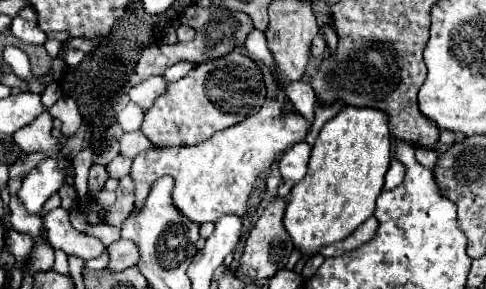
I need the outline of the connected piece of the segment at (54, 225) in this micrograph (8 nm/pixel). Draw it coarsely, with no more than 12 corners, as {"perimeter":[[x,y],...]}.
{"perimeter":[[56,207],[44,225],[54,249],[84,261],[105,251],[96,237],[78,233],[68,211]]}

